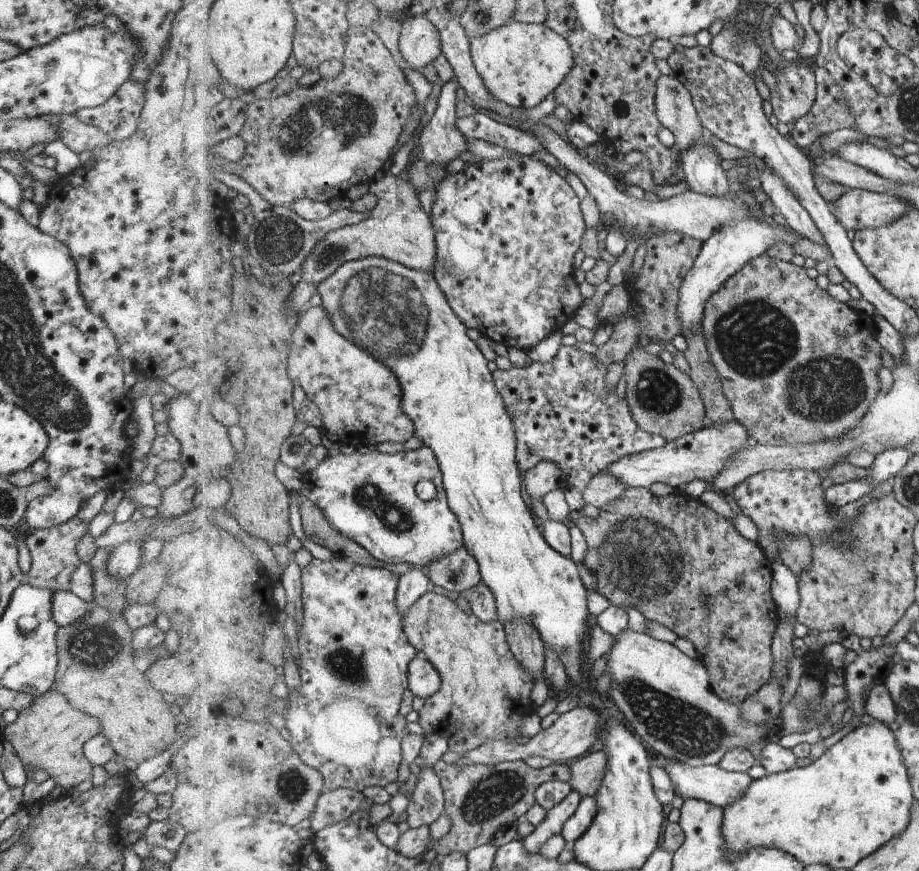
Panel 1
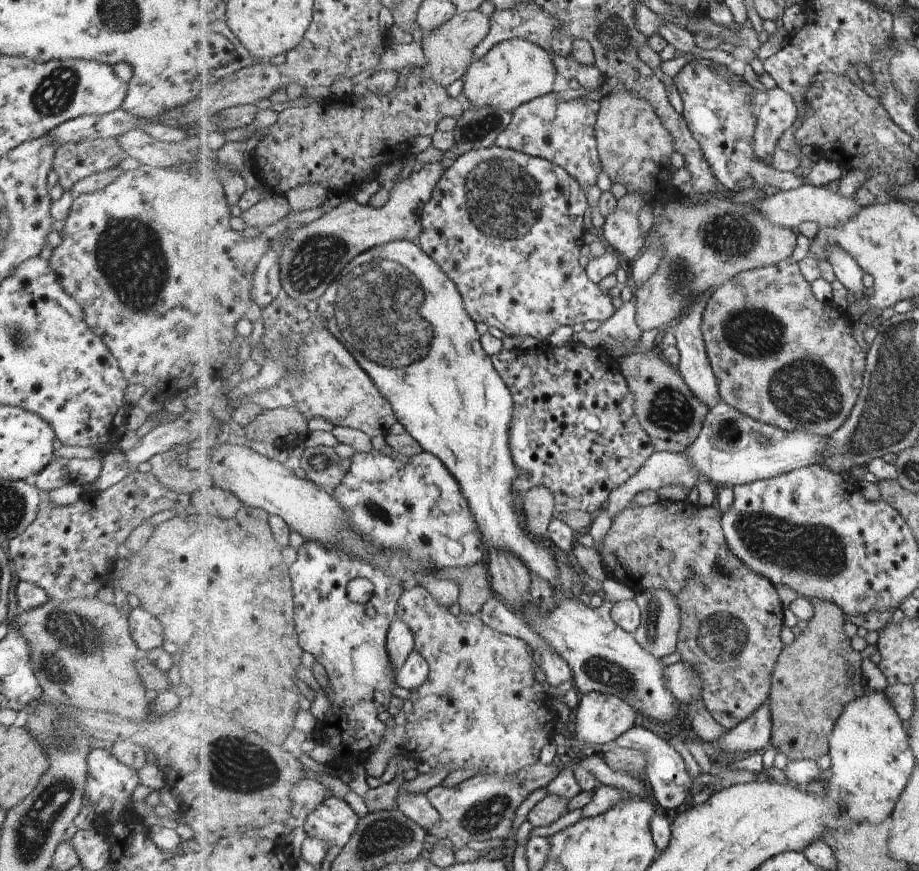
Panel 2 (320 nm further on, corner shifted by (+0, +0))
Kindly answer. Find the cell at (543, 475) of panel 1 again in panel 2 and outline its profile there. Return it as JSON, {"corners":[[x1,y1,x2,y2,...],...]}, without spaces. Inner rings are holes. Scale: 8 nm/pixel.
{"corners":[[543,485,533,487,526,492,522,508,526,517,527,532,537,540,547,539,548,528,556,510,553,492]]}

